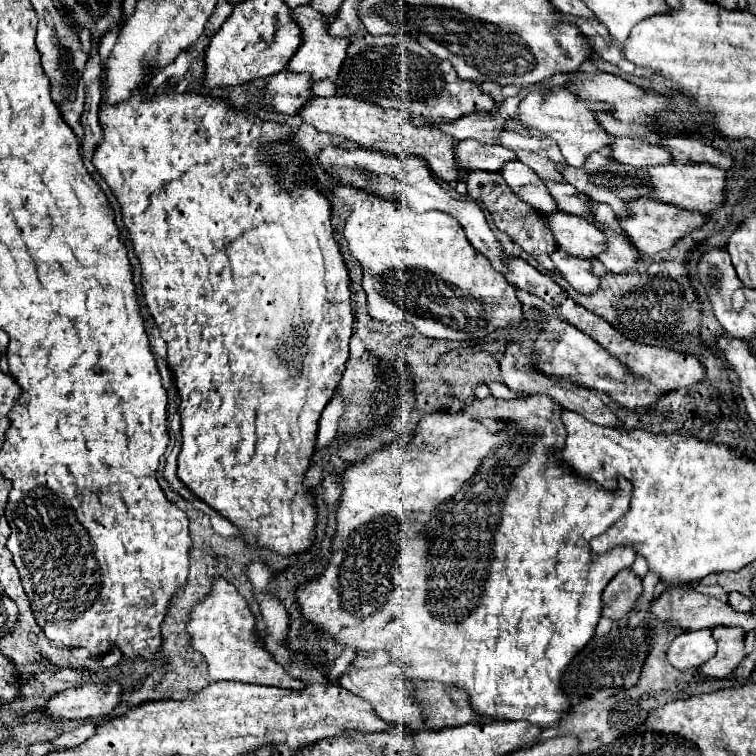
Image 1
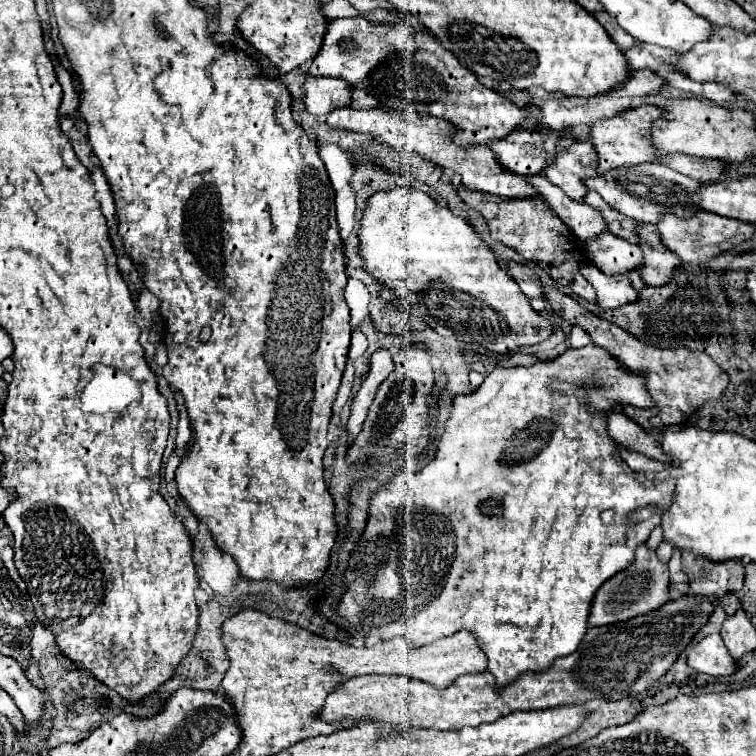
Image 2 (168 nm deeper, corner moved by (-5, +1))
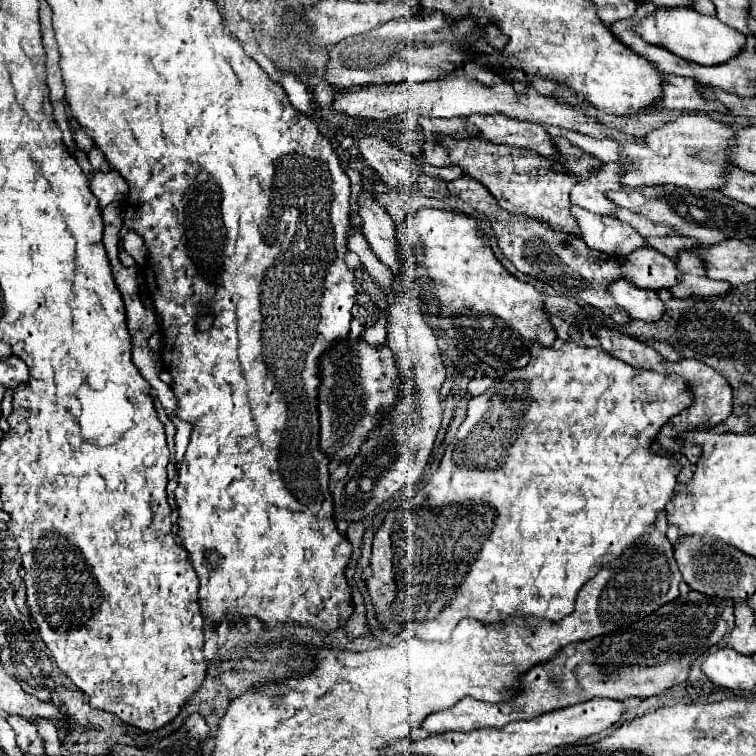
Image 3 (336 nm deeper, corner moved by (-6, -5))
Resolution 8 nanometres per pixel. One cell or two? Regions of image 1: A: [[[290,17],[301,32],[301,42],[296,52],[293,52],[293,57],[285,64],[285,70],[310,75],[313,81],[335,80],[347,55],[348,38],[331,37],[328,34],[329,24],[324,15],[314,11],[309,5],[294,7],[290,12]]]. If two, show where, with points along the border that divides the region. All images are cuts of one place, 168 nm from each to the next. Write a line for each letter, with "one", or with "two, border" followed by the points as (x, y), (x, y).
A: one

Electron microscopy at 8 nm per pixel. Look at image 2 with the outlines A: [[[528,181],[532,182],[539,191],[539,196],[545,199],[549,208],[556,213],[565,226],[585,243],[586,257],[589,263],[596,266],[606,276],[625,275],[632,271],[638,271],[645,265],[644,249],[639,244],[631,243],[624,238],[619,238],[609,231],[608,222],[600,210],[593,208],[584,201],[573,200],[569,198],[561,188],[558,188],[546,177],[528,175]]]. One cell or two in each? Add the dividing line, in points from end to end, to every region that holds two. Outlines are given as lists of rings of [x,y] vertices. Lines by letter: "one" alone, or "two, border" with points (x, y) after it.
A: two, border (608, 232), (601, 233), (594, 240), (584, 242)

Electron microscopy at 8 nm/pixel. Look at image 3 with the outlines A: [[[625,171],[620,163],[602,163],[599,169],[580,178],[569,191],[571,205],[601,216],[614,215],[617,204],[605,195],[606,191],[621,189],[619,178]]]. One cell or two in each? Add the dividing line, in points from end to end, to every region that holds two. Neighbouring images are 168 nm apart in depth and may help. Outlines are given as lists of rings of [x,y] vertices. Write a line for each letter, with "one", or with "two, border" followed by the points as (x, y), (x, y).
A: one

